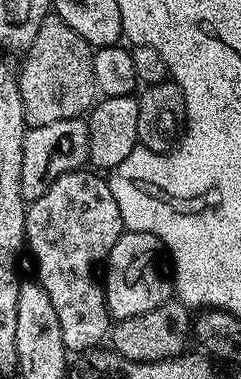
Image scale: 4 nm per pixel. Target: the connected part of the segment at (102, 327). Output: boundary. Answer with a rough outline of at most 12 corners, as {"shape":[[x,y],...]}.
{"shape":[[64,174],[26,209],[33,275],[70,354],[112,328],[109,183]]}

